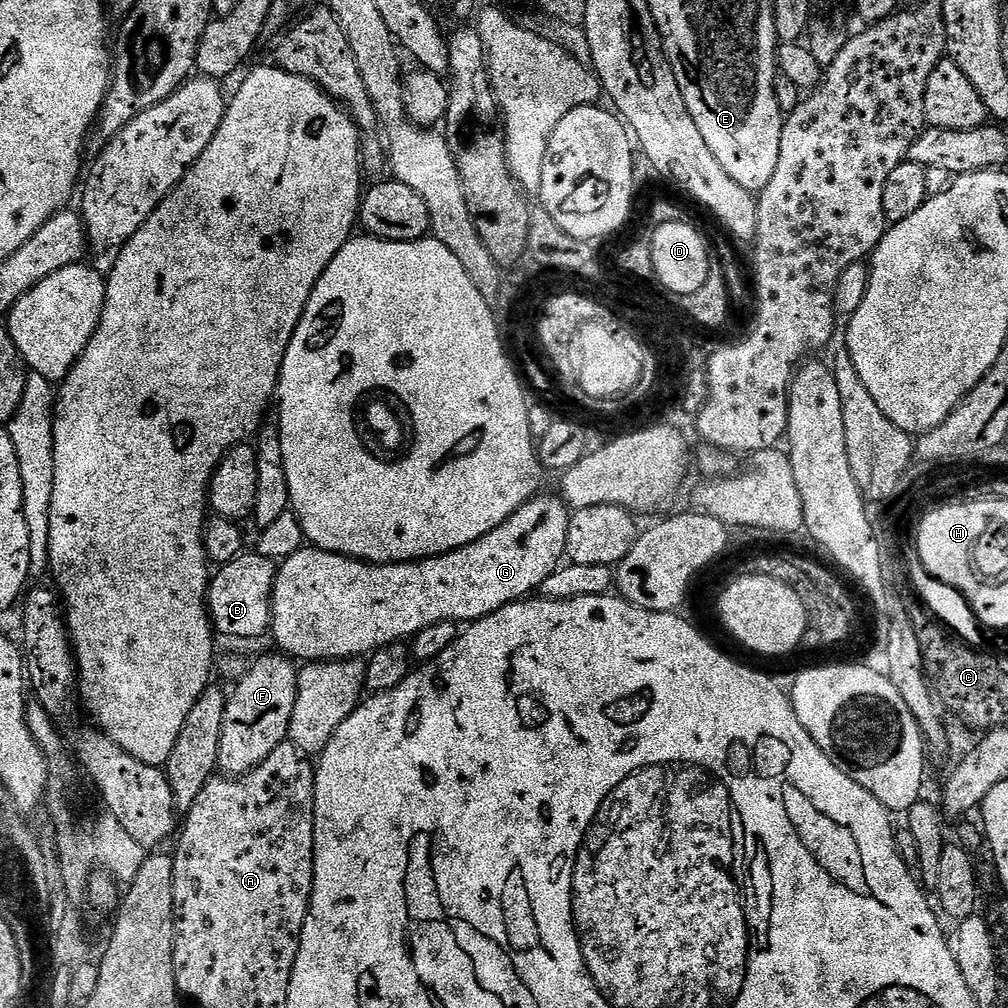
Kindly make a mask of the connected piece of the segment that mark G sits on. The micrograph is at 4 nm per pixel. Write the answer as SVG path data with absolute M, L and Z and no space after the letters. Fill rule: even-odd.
M537 495L523 504L511 518L490 529L481 540L450 552L441 552L438 556L402 564L369 564L351 556L340 556L337 552L324 552L315 546L302 547L279 565L276 583L272 586L270 636L276 639L280 647L277 649L303 662L364 656L387 648L389 644L408 642L411 636L435 624L444 624L447 620L481 620L515 600L531 597L540 584L546 582L549 574L562 564L562 500L559 495L544 495Z

